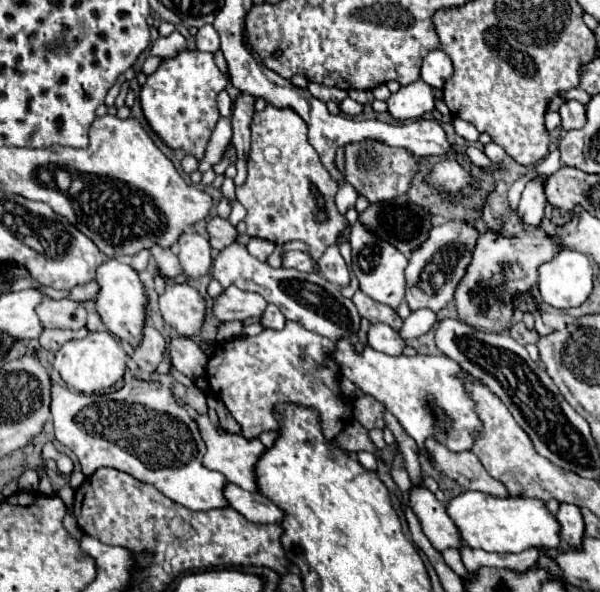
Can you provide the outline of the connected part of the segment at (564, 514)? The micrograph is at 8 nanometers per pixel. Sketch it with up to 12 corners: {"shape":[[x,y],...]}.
{"shape":[[561,503],[555,513],[561,537],[581,545],[583,517],[577,505]]}

